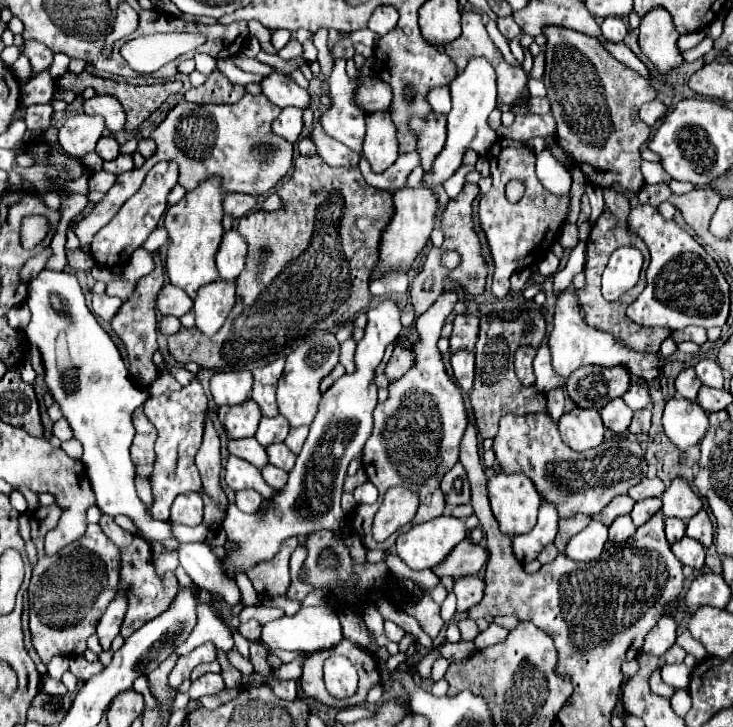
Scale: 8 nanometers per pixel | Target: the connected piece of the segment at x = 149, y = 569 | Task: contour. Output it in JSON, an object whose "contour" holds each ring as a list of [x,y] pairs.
{"contour":[[[102,515],[100,523],[102,523],[106,537],[110,541],[114,541],[116,547],[120,549],[120,561],[122,561],[120,583],[132,583],[132,603],[128,603],[128,615],[124,617],[122,631],[120,631],[122,637],[130,637],[132,631],[136,631],[138,627],[144,625],[144,621],[150,621],[154,615],[160,615],[162,611],[166,611],[166,607],[170,605],[170,599],[178,593],[178,581],[176,581],[174,573],[168,575],[168,579],[164,579],[164,581],[156,579],[156,571],[152,565],[152,549],[142,537],[124,531],[108,515]]]}

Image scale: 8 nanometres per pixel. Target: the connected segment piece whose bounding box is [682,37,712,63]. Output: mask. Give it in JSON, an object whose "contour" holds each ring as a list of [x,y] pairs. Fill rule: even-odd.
{"contour":[[[706,37],[706,39],[704,39],[700,45],[696,45],[696,47],[688,49],[688,51],[684,51],[684,53],[682,53],[682,57],[684,57],[684,61],[692,63],[692,61],[696,61],[696,59],[704,57],[704,55],[706,55],[710,49],[712,49],[712,39],[710,39],[710,37]]]}

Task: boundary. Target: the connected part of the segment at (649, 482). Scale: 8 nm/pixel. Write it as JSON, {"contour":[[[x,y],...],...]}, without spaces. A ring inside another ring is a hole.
{"contour":[[[644,479],[642,483],[638,483],[636,487],[632,487],[628,491],[628,495],[634,499],[634,501],[640,501],[640,499],[648,499],[648,497],[662,497],[664,493],[664,483],[660,479]]]}

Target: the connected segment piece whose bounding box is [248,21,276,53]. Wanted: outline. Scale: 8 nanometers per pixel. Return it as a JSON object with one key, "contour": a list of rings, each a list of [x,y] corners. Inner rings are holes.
{"contour":[[[248,21],[248,29],[250,29],[250,35],[258,37],[260,45],[262,45],[262,51],[266,51],[266,53],[276,53],[276,49],[274,49],[272,43],[270,43],[270,31],[268,31],[264,25],[260,25],[258,21]]]}

